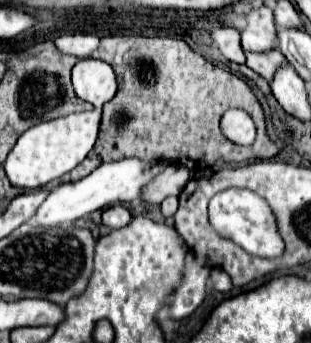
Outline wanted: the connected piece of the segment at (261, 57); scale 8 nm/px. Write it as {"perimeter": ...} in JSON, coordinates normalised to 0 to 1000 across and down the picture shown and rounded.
{"perimeter":[[[891,140],[859,146],[859,152],[846,152],[846,157],[788,152],[788,163],[794,163],[788,192],[801,192],[807,204],[820,204],[826,216],[839,216],[852,233],[871,233],[878,210],[884,210],[904,187],[916,187],[916,163],[910,163]]]}

